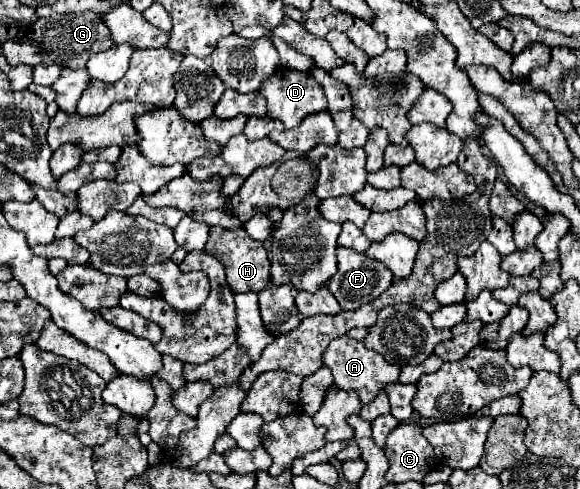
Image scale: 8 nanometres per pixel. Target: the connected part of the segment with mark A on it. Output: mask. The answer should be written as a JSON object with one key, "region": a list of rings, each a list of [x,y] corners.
{"region":[[[347,334],[341,338],[335,338],[327,352],[323,354],[323,362],[325,366],[331,368],[335,384],[341,386],[343,390],[355,390],[361,398],[363,404],[369,404],[375,400],[375,396],[391,382],[397,382],[399,378],[399,366],[389,364],[387,360],[383,360],[375,350],[369,350],[363,346],[363,342],[359,340],[351,340]]]}

